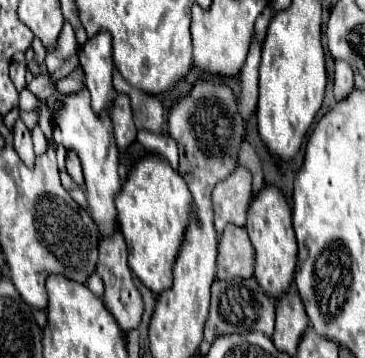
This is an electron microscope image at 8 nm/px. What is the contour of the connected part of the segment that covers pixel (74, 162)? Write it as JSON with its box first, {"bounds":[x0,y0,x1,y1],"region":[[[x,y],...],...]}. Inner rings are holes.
{"bounds":[67,150,85,188],"region":[[[71,150],[67,152],[67,172],[69,172],[69,176],[71,176],[77,184],[81,184],[81,188],[85,188],[85,180],[83,180],[83,172],[81,172],[79,158],[77,158]]]}

